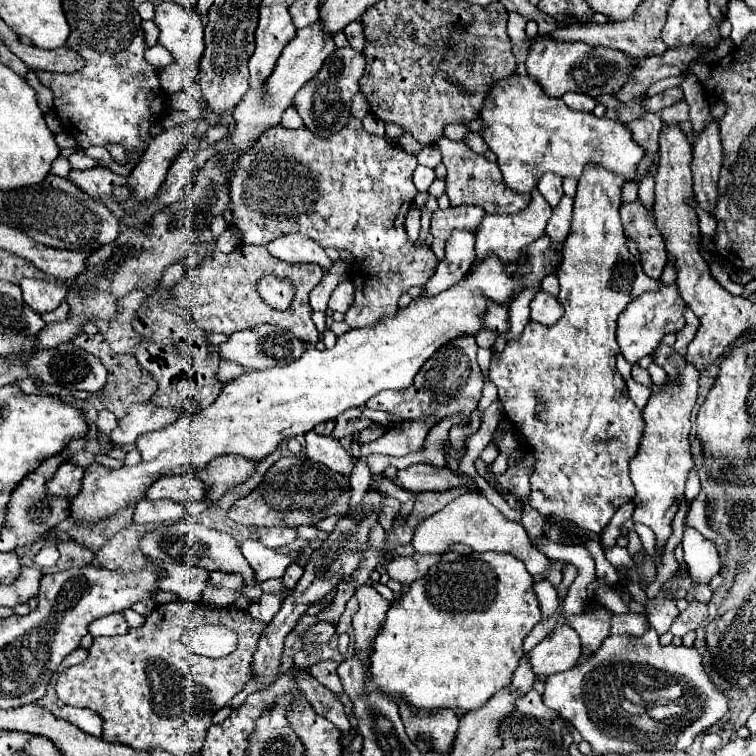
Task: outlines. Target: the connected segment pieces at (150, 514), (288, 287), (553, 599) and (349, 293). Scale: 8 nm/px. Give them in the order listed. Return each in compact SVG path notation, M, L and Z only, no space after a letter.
M141 500L135 504L133 522L135 524L161 524L161 522L175 522L185 516L185 506L177 500Z
M274 275L263 277L257 283L257 292L267 304L275 310L287 310L291 306L291 300L295 295L295 288L286 279L280 279Z
M541 580L535 584L535 592L537 592L537 598L539 598L539 604L541 604L541 610L545 614L545 618L549 614L553 614L557 610L557 592L555 588L551 586L549 580Z
M343 280L343 282L333 290L333 294L331 294L331 298L329 298L329 308L331 308L333 312L345 314L345 312L351 308L351 304L353 304L353 286L351 286L349 280Z

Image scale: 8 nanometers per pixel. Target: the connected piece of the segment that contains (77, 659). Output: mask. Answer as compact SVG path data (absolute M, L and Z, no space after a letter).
M79 646L77 650L74 650L63 660L58 668L58 672L62 672L65 668L69 668L84 661L87 657L88 651Z

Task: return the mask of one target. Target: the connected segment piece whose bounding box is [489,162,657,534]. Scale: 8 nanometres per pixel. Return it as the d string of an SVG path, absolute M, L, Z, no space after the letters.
M587 164L583 168L583 174L579 178L579 186L577 186L577 194L575 194L575 216L571 222L571 234L565 240L563 246L563 264L557 270L557 278L559 278L559 286L561 292L557 296L557 300L563 304L563 316L559 318L559 322L555 326L539 326L537 322L529 322L521 334L519 340L509 340L505 344L505 350L501 352L501 356L493 356L491 358L491 366L489 366L489 378L491 382L499 388L499 400L503 402L503 410L507 420L513 424L515 432L523 436L523 440L527 438L529 442L529 450L535 456L535 466L531 472L531 488L529 488L529 504L543 516L543 518L553 518L553 520L567 520L575 526L579 526L585 532L603 532L605 526L609 524L609 520L613 518L613 514L617 512L619 506L623 506L623 502L629 502L635 496L635 488L633 482L629 478L629 462L635 456L635 450L639 448L641 436L643 436L643 418L641 418L641 410L633 404L633 400L629 398L627 386L621 378L621 374L615 368L615 356L619 354L619 346L615 340L615 332L617 332L617 318L619 314L625 310L625 306L637 298L639 294L647 292L647 290L657 290L657 280L647 278L647 274L643 274L641 264L633 258L633 254L627 250L627 238L623 234L623 226L621 226L621 216L619 216L619 206L621 206L621 188L625 184L625 178L605 170L603 166L597 164Z

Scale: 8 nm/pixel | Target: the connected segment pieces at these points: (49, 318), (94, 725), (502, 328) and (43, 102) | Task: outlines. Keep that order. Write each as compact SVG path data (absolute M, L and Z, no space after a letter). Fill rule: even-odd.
M63 302L59 308L55 308L53 312L47 312L47 314L43 314L41 318L45 320L45 322L61 322L61 320L65 320L65 318L69 318L69 304L67 302Z
M47 692L45 698L41 698L39 706L51 710L55 716L75 724L77 728L93 734L93 736L101 736L103 734L103 722L101 722L101 716L95 712L95 710L89 710L89 708L59 708L59 700L55 700L55 692ZM47 694L49 694L49 700L47 700Z
M489 304L489 314L483 316L483 328L489 328L497 334L503 334L509 330L509 316L507 316L509 304Z
M29 72L27 74L27 78L25 78L27 82L29 82L29 86L37 92L37 101L39 108L41 108L41 112L43 114L47 114L53 109L53 94L48 88L43 86L37 78L35 78L35 74L33 72Z

